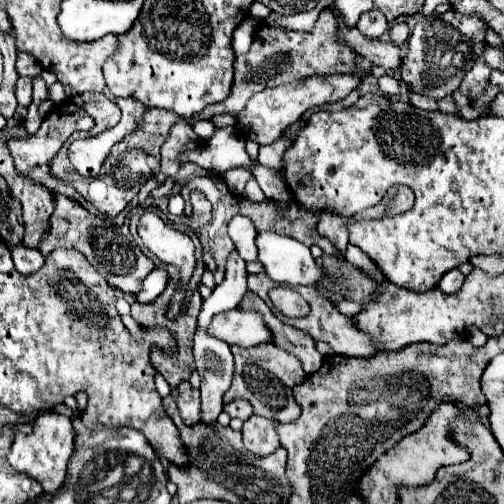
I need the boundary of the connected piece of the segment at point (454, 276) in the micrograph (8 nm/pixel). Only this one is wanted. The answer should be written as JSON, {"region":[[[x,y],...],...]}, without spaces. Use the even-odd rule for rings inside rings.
{"region":[[[451,269],[443,275],[441,283],[439,283],[439,289],[445,291],[445,293],[455,293],[457,289],[461,287],[461,271],[459,269]]]}

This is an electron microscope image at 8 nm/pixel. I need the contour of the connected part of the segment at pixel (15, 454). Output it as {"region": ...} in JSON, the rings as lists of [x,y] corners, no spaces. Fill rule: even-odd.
{"region":[[[45,411],[45,413],[37,415],[35,421],[37,421],[37,427],[33,427],[33,431],[29,435],[23,435],[23,433],[15,435],[15,441],[11,445],[7,461],[15,471],[37,479],[43,485],[45,493],[57,493],[65,481],[67,461],[73,451],[71,449],[73,447],[71,419],[65,415],[59,415],[59,413]]]}

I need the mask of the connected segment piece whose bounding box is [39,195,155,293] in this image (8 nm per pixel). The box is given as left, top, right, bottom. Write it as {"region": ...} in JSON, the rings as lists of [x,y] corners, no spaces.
{"region":[[[53,195],[53,199],[55,199],[55,211],[49,217],[49,231],[39,241],[39,251],[43,255],[49,255],[57,247],[77,249],[87,257],[87,261],[97,271],[101,271],[101,275],[105,275],[105,279],[113,287],[117,287],[125,293],[139,293],[143,279],[153,271],[155,265],[149,257],[145,257],[141,251],[137,251],[135,241],[131,237],[121,237],[121,235],[117,237],[113,223],[109,223],[107,219],[101,219],[97,215],[91,215],[77,201],[65,197],[65,195]]]}

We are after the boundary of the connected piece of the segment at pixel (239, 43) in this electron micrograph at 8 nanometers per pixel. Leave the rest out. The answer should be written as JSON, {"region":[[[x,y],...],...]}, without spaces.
{"region":[[[247,17],[233,33],[233,49],[235,55],[243,55],[245,51],[249,51],[251,43],[253,43],[253,33],[255,33],[255,17]]]}

